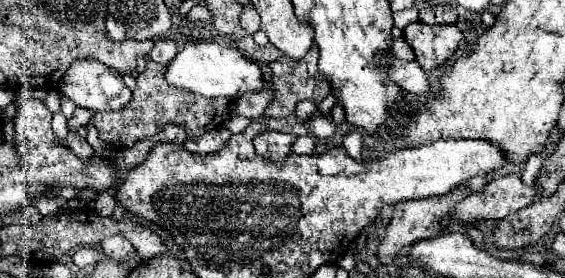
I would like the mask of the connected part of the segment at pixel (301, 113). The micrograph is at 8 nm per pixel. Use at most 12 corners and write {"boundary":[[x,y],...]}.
{"boundary":[[299,102],[295,109],[298,119],[306,121],[315,112],[315,103]]}

